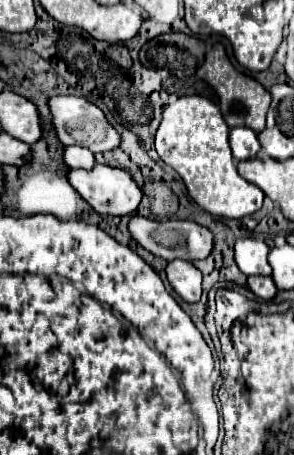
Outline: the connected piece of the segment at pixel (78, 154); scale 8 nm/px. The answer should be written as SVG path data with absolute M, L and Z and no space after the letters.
M71 145L63 149L63 163L69 167L83 167L83 169L91 169L91 165L95 165L95 157L89 149Z

